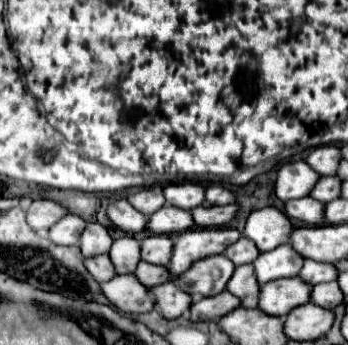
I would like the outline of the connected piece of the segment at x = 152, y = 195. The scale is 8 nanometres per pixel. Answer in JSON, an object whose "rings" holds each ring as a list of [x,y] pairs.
{"rings":[[[153,184],[147,188],[141,188],[139,192],[127,196],[127,202],[137,208],[141,214],[153,214],[155,210],[159,210],[165,204],[165,198],[161,194],[161,186]]]}

